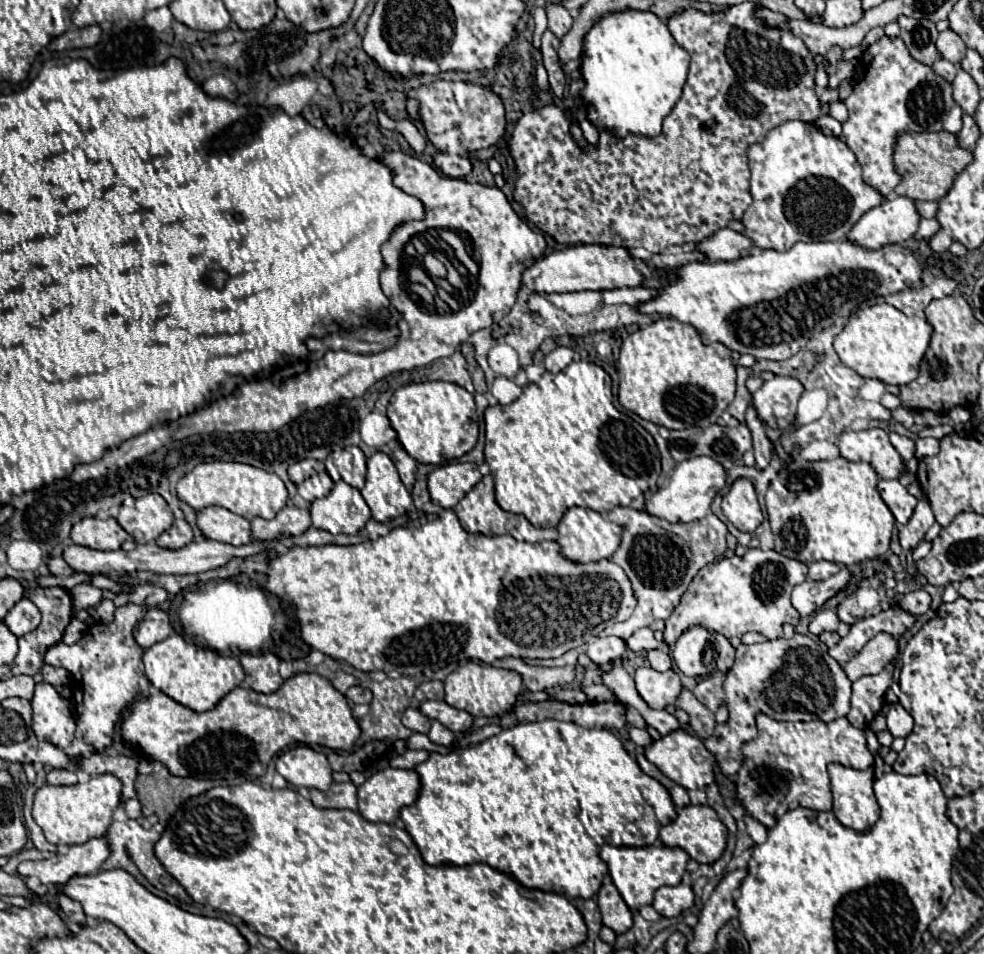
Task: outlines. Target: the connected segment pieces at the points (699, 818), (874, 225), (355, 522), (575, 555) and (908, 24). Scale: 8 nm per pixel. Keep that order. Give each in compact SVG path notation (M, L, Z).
M689 804L685 808L679 808L677 810L677 818L661 828L659 838L661 838L661 842L665 846L679 846L679 848L683 848L699 864L711 864L725 850L727 828L723 826L723 822L719 820L719 816L717 816L717 812L713 808L701 806L701 804Z
M893 196L893 198L883 200L879 206L871 208L867 214L863 214L861 220L851 228L847 238L867 250L877 250L887 244L899 244L912 250L919 248L922 250L924 249L922 248L923 241L918 241L915 238L915 232L919 228L919 220L921 220L921 214L915 206L915 200L911 200L907 196Z
M339 480L329 496L311 504L311 520L331 534L357 534L371 520L371 510L359 490Z
M577 506L569 508L561 518L561 522L557 524L557 532L559 532L557 542L561 546L561 554L571 562L581 562L581 564L609 558L621 542L621 528L591 508L577 508Z
M899 16L901 26L901 40L907 44L911 56L923 64L933 64L939 56L935 48L937 40L937 28L931 20L915 20L907 16Z

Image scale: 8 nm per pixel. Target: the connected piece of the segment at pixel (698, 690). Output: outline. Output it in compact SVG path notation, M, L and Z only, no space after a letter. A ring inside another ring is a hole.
M713 672L707 678L701 678L699 684L695 686L693 694L699 702L703 702L711 712L717 712L721 704L725 704L725 694L723 694L723 680L725 674Z

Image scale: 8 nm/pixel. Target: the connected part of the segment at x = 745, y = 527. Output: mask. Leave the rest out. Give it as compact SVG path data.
M737 478L731 484L729 492L723 494L721 510L725 518L741 532L753 532L763 522L755 488L747 478Z

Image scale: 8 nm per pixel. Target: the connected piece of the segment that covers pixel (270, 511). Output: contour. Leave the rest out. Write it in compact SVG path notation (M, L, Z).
M205 462L195 466L177 482L177 496L181 502L189 504L193 510L203 510L207 506L223 506L233 514L247 520L261 516L273 518L287 502L287 488L279 476L265 472L261 468L239 464L239 462Z

